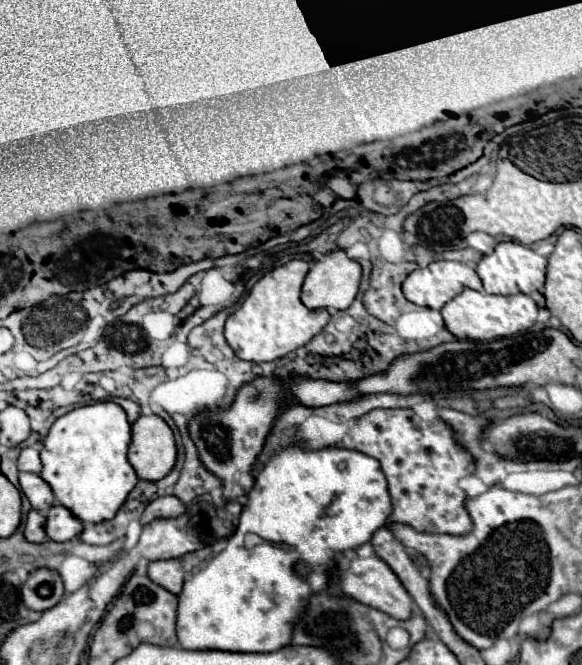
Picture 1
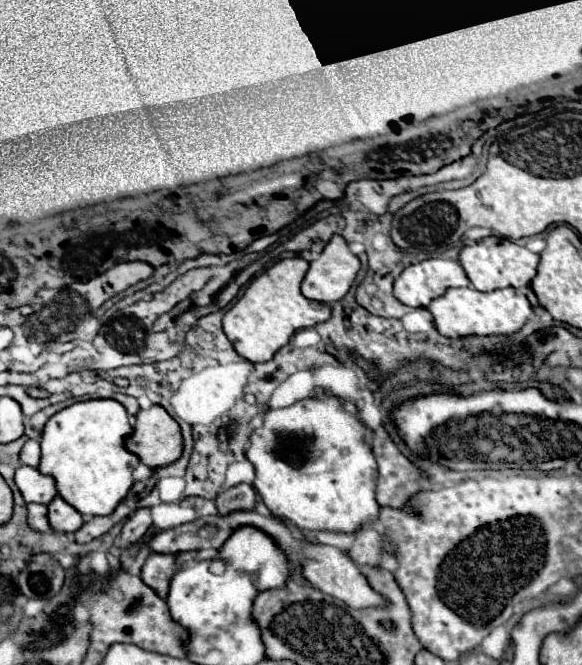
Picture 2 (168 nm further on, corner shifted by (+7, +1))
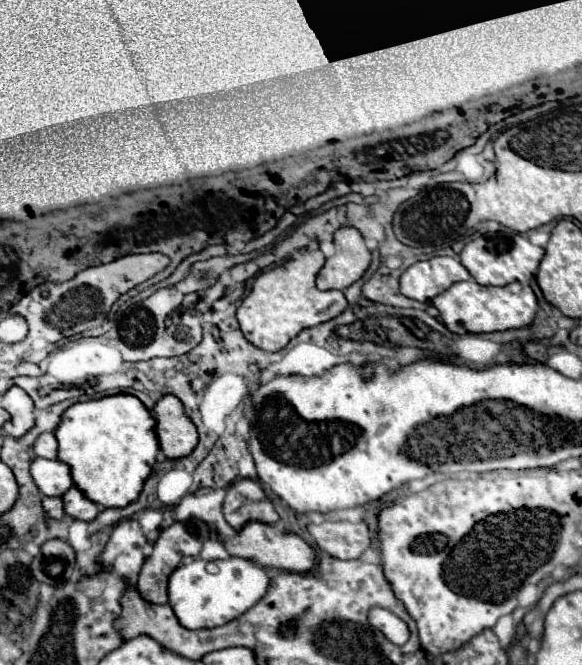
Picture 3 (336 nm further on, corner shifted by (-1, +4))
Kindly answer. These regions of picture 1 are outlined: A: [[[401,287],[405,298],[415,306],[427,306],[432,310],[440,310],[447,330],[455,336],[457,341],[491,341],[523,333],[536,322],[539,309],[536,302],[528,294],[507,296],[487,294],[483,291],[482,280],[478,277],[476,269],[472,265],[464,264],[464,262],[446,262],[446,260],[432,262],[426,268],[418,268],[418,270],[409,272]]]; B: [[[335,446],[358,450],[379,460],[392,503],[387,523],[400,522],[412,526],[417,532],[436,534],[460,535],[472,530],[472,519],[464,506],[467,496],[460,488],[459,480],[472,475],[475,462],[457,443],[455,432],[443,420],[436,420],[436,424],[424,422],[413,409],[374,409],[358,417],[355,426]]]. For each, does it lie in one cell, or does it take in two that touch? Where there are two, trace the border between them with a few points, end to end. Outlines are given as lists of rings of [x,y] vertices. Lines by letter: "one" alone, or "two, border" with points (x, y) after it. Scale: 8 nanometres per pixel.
A: two, border (482, 291), (466, 287), (452, 297), (440, 310)
B: one

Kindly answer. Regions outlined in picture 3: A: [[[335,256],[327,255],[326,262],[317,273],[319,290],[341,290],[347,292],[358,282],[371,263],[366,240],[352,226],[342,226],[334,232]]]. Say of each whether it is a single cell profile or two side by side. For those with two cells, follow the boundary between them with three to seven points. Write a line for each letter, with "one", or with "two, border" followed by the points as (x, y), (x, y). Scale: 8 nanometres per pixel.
A: one

